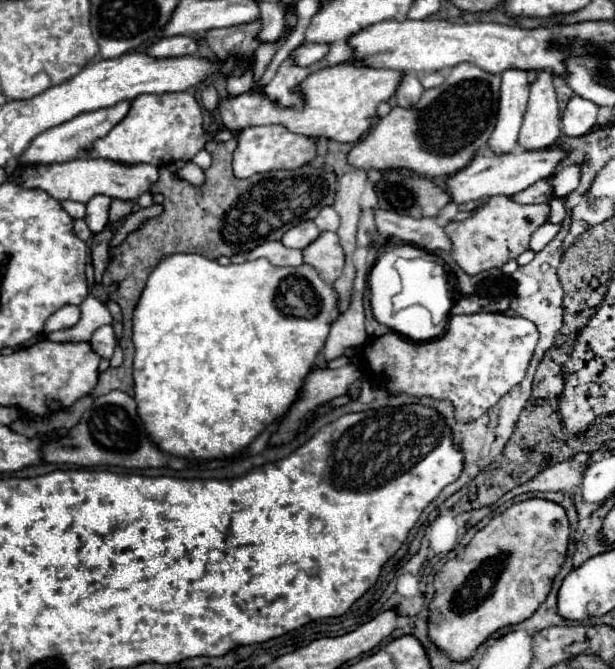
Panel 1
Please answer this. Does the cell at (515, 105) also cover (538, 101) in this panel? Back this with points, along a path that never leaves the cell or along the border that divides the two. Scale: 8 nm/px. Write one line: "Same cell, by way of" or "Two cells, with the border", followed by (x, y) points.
Two cells, with the border (519, 148), (518, 135), (522, 126), (523, 116), (528, 104), (530, 84)

